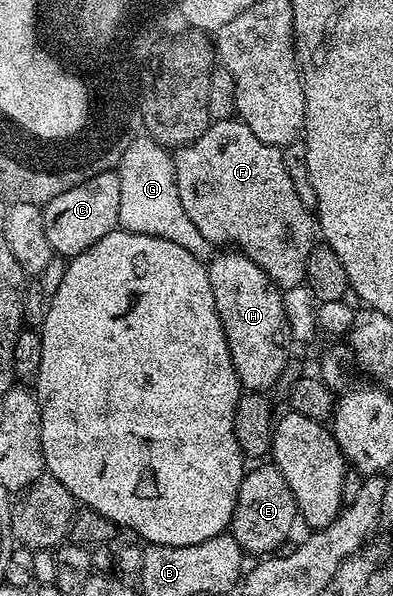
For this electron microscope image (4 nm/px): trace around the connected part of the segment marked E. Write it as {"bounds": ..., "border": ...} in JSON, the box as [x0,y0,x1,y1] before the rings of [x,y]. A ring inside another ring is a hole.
{"bounds":[231,464,298,555],"border":[[[257,464],[241,482],[231,523],[231,535],[246,555],[272,555],[284,541],[291,538],[293,525],[298,525],[297,501],[279,468],[272,464]]]}

